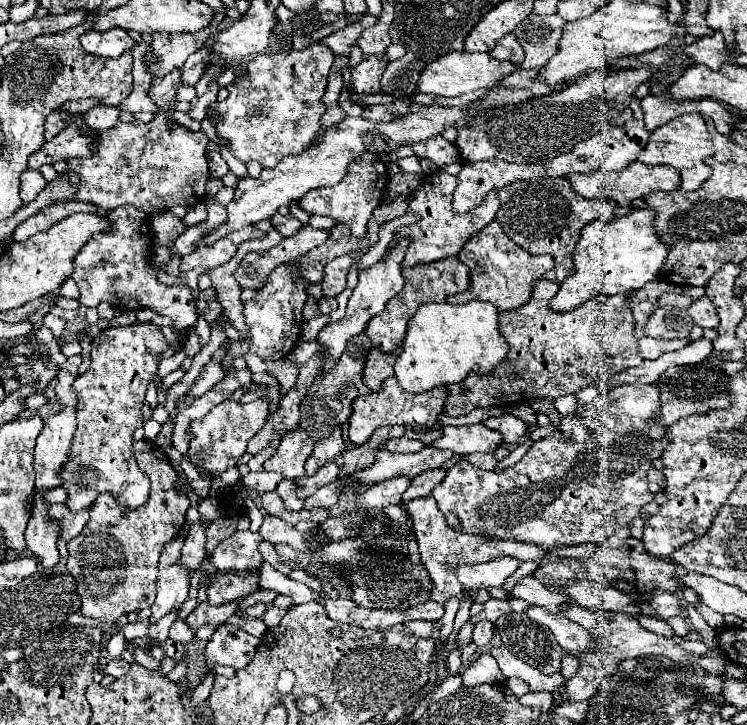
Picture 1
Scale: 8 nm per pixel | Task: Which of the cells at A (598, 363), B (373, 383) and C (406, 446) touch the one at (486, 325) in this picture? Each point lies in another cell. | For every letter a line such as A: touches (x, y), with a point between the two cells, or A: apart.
A: touches (498, 362)
B: touches (395, 361)
C: apart

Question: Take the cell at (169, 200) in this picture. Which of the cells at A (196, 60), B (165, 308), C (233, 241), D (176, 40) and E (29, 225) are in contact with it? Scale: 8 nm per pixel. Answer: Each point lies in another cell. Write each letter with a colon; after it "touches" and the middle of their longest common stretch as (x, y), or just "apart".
A: touches (181, 76)
B: touches (129, 204)
C: apart
D: touches (167, 73)
E: touches (89, 202)

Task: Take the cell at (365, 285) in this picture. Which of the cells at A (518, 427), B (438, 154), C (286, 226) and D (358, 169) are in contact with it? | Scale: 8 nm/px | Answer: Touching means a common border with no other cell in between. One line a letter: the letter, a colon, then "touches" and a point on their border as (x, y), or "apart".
A: apart
B: apart
C: apart
D: apart

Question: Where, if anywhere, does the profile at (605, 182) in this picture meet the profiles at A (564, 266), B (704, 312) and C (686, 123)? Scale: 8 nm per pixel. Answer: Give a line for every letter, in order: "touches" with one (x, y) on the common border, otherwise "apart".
A: touches (575, 191)
B: apart
C: touches (664, 165)

